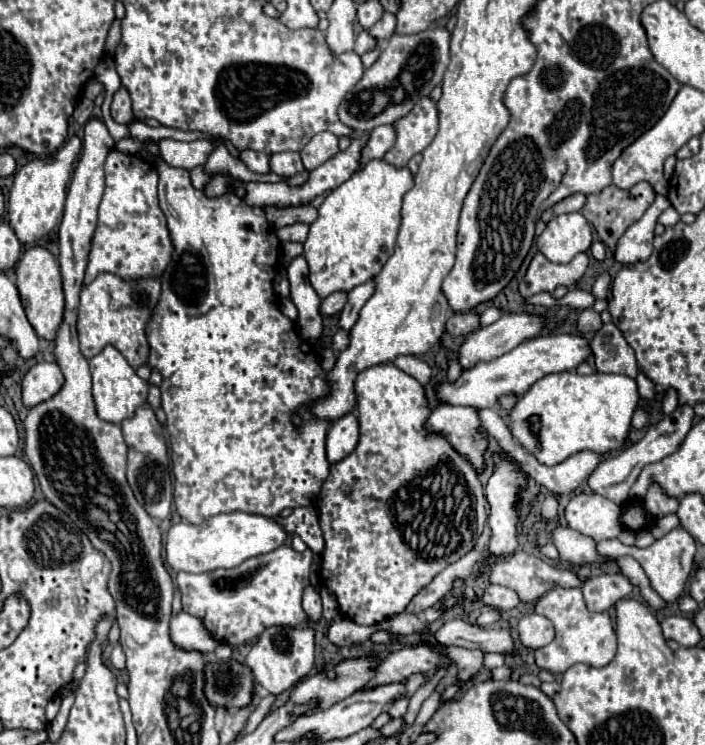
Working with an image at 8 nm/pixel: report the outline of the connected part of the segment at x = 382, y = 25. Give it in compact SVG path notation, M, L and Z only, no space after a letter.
M383 13L383 17L369 29L369 33L371 33L377 41L389 39L389 37L395 33L395 15L393 15L393 13Z

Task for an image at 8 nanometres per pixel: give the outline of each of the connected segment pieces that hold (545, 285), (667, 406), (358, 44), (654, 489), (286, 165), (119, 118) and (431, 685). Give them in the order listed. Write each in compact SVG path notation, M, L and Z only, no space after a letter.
M537 253L523 277L523 281L519 283L519 293L523 297L531 297L535 293L541 291L553 291L559 285L565 287L575 287L577 281L585 275L589 265L589 257L585 253L579 253L571 263L553 263L549 261L545 255Z
M667 389L667 391L665 391L665 397L663 397L663 413L665 413L665 415L673 413L677 405L679 405L677 391L675 391L675 389Z
M361 31L361 33L357 35L357 41L355 41L355 53L357 53L357 55L363 55L363 53L367 53L373 45L375 45L375 39L373 39L367 31Z
M651 485L649 493L647 493L645 501L643 501L645 511L653 513L655 519L665 517L665 513L677 513L677 505L679 505L679 501L677 499L669 499L659 485Z
M287 151L287 153L275 153L271 157L271 171L277 173L279 177L283 177L283 179L289 179L289 177L293 177L297 173L303 173L305 167L301 163L299 153Z
M119 87L113 95L113 103L111 103L111 115L117 123L121 125L129 125L133 121L133 111L131 111L131 97L129 91L125 87Z
M439 669L433 677L429 677L429 683L427 685L423 685L411 699L409 699L409 709L407 709L407 713L405 713L405 725L403 725L403 729L405 727L409 727L413 721L415 721L415 717L417 717L417 713L419 713L419 709L421 709L421 703L435 691L435 687L437 687L437 683L439 683L439 679L445 675L445 669Z

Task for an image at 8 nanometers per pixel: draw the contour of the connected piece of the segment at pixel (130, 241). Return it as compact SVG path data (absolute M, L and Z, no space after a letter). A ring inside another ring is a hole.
M111 149L105 161L105 195L99 205L97 229L91 239L89 261L85 269L85 283L99 273L113 273L123 281L141 277L161 277L173 253L167 221L159 209L158 175L151 161L139 155L125 155ZM141 187L147 195L141 195Z

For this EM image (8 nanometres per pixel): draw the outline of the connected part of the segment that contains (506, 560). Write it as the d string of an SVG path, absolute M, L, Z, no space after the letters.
M517 551L515 555L509 555L509 557L503 557L503 559L495 561L491 565L489 579L491 579L491 583L505 585L505 587L513 589L519 595L521 603L535 603L539 597L543 597L553 587L581 587L583 585L573 571L551 567L541 557L533 557L533 555L525 553L525 551Z

